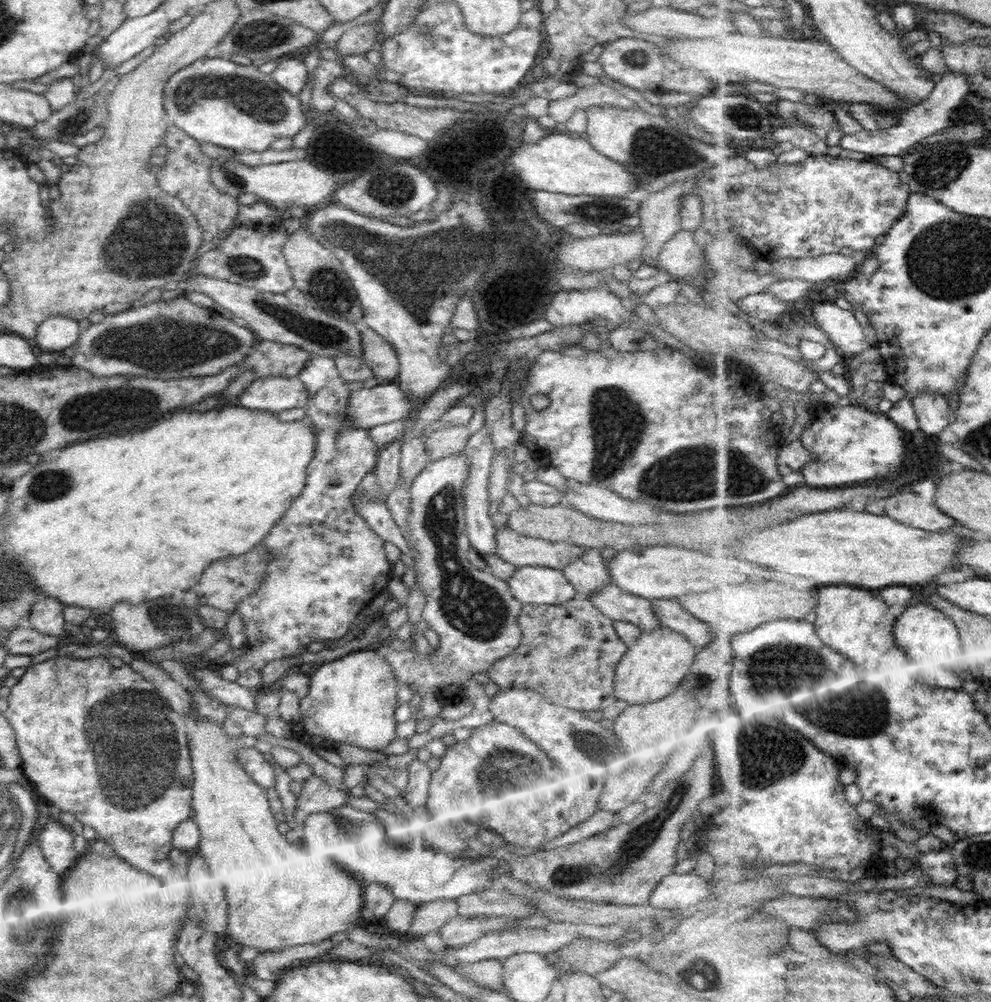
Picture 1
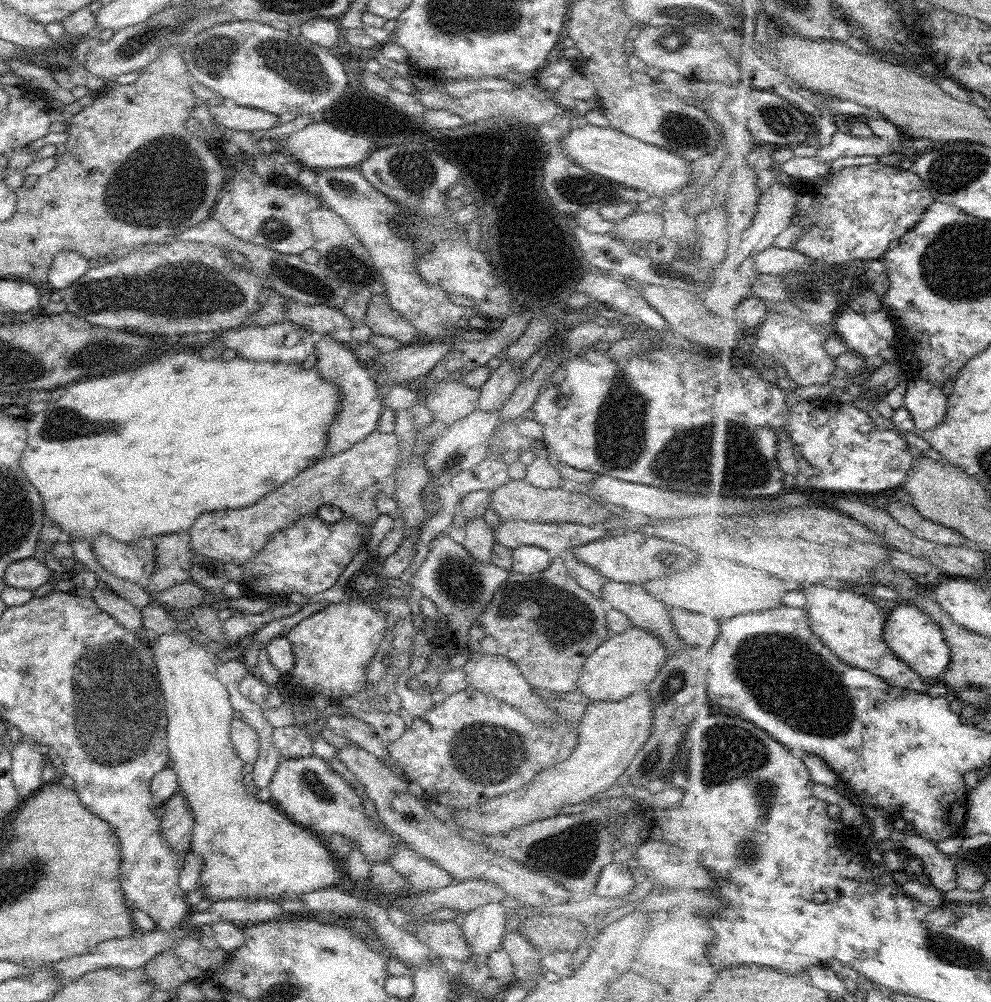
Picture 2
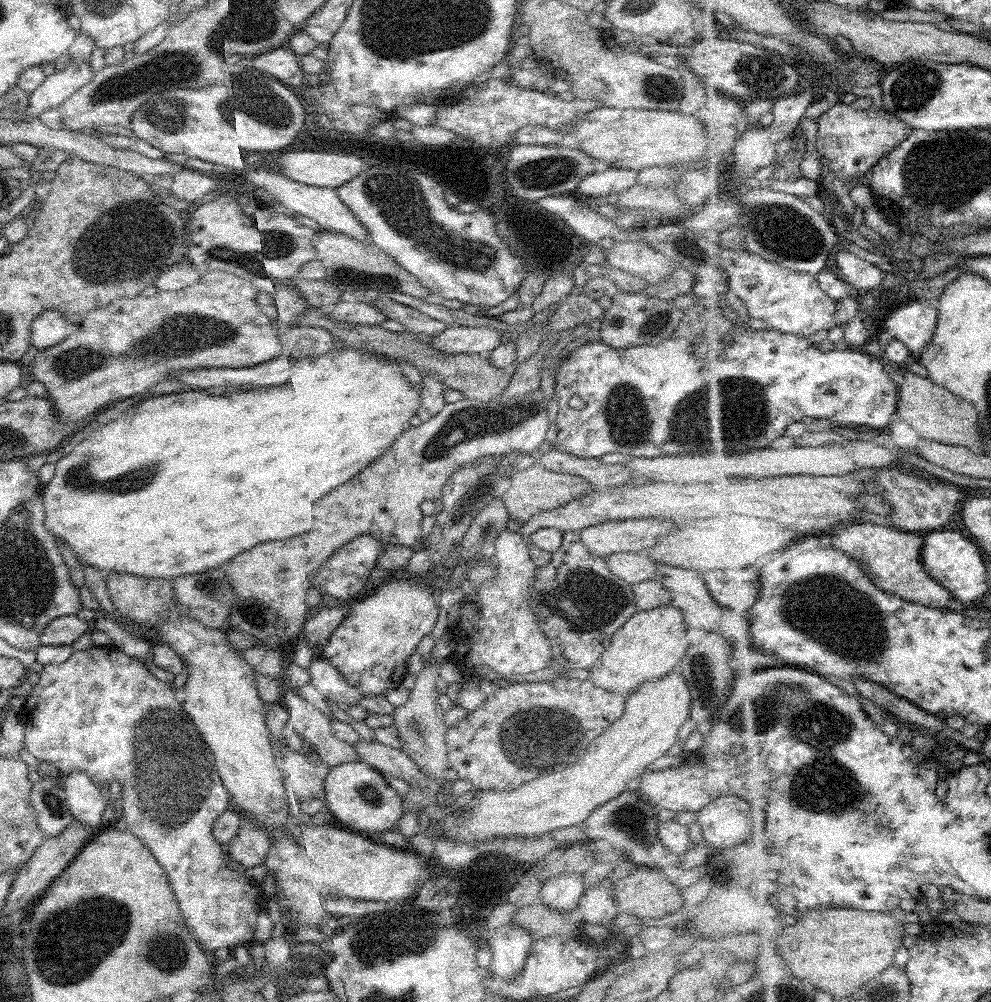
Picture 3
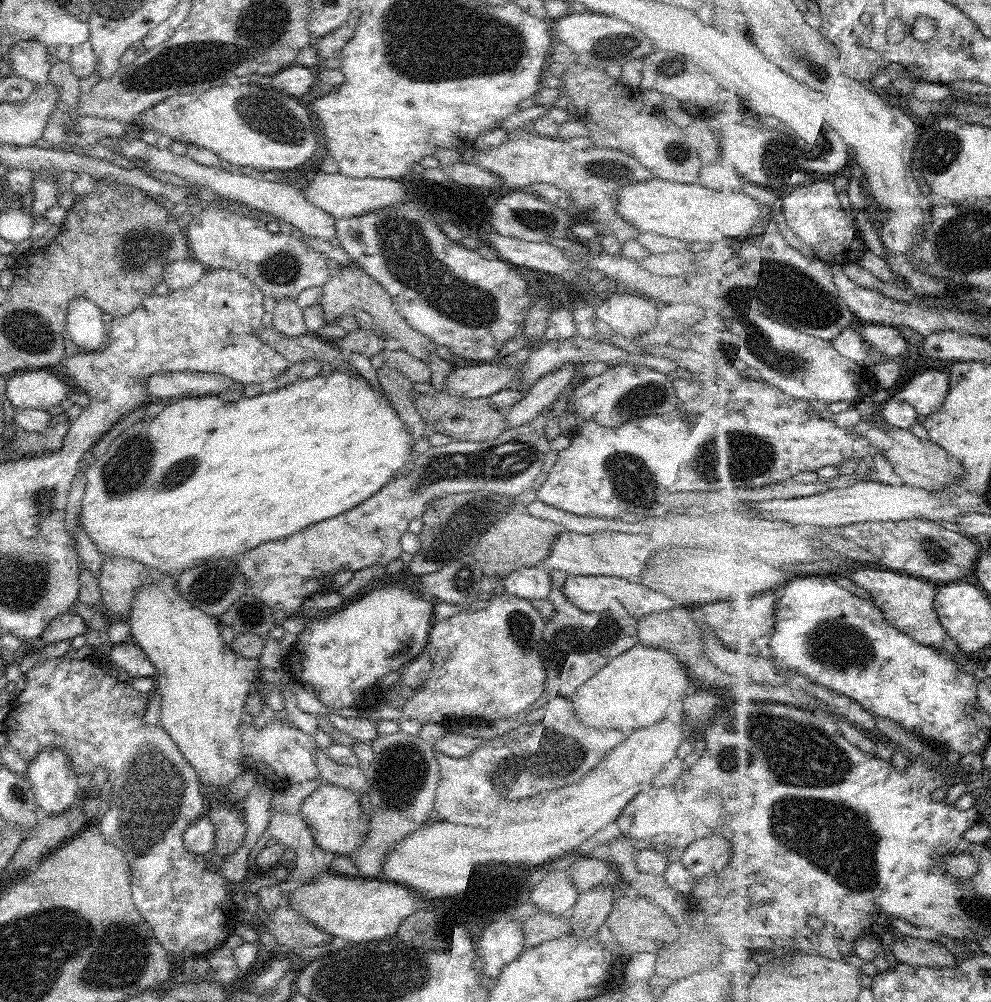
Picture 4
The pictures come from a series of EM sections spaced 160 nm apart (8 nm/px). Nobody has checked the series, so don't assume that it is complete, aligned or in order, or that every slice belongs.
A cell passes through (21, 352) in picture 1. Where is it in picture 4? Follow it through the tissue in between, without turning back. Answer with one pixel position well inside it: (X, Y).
(34, 390)

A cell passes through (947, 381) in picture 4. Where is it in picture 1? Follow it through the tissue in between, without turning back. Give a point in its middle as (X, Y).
(933, 410)

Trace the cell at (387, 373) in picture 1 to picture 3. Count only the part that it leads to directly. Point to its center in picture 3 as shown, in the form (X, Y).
(413, 321)

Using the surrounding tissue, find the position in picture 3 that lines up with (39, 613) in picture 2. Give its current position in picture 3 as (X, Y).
(76, 671)

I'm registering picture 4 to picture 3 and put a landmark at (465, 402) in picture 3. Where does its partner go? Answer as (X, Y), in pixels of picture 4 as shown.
(439, 446)

